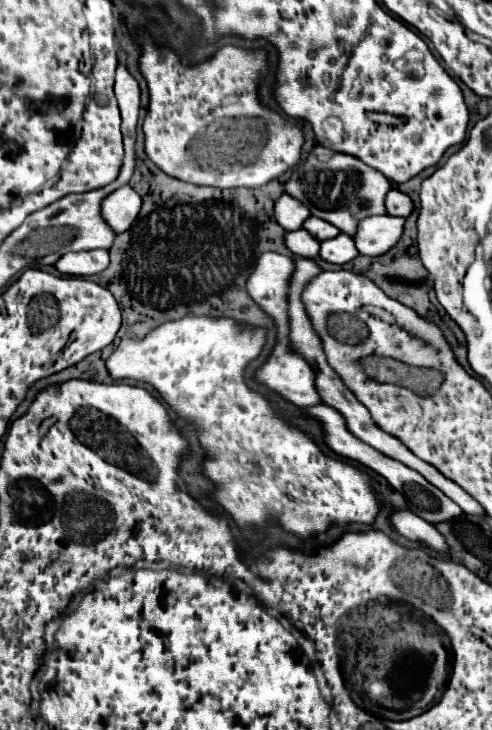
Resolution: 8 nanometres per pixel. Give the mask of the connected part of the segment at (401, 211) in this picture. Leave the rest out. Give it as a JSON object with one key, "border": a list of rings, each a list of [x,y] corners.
{"border":[[[392,188],[386,194],[386,214],[406,218],[410,212],[412,212],[412,200],[406,194],[402,194],[400,190]]]}

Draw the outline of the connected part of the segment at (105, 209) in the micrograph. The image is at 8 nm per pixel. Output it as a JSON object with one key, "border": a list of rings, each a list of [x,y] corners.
{"border":[[[122,186],[102,200],[100,214],[114,234],[122,234],[136,220],[140,206],[142,206],[142,198],[130,186]]]}

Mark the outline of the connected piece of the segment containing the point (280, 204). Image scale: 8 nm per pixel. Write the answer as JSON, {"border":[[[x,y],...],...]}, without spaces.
{"border":[[[282,194],[276,204],[274,204],[274,220],[284,228],[284,230],[298,230],[302,228],[302,222],[310,216],[310,210],[298,200],[294,200],[288,194]]]}

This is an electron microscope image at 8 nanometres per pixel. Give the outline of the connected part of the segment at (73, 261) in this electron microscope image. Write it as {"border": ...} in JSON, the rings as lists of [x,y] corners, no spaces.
{"border":[[[88,250],[88,252],[68,252],[64,254],[54,268],[60,274],[68,276],[92,276],[102,272],[110,264],[108,260],[108,250]]]}

